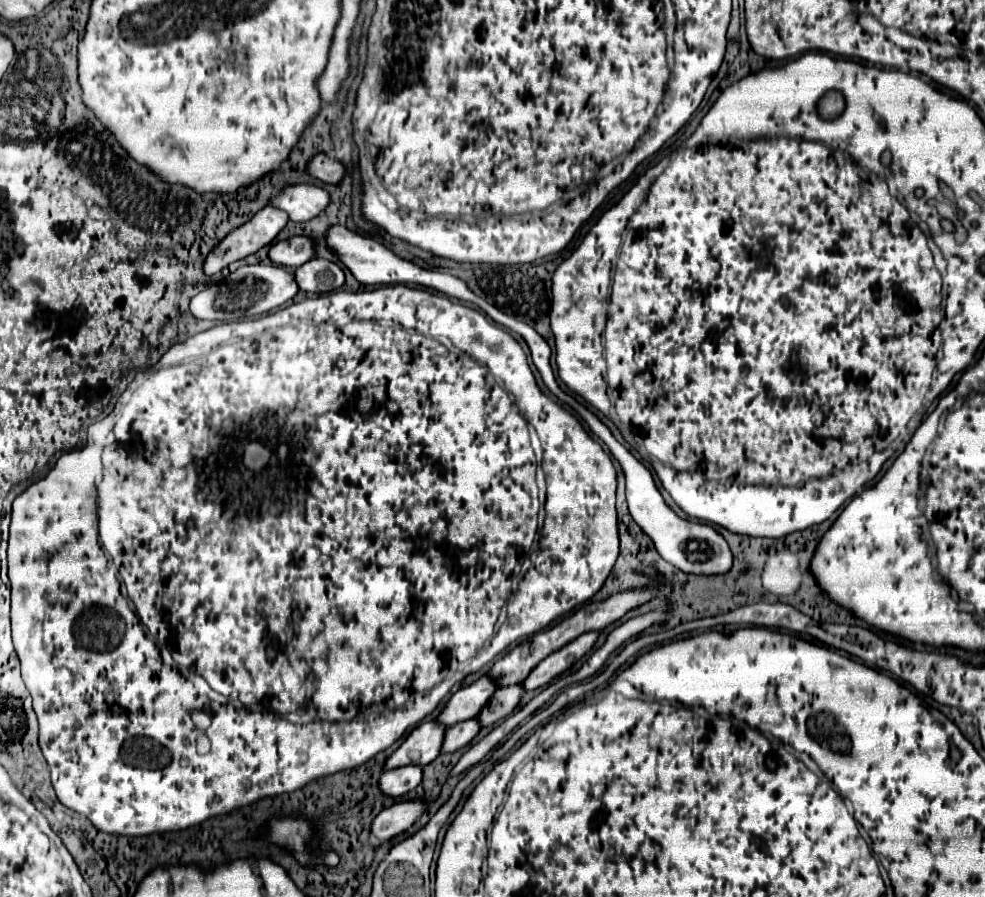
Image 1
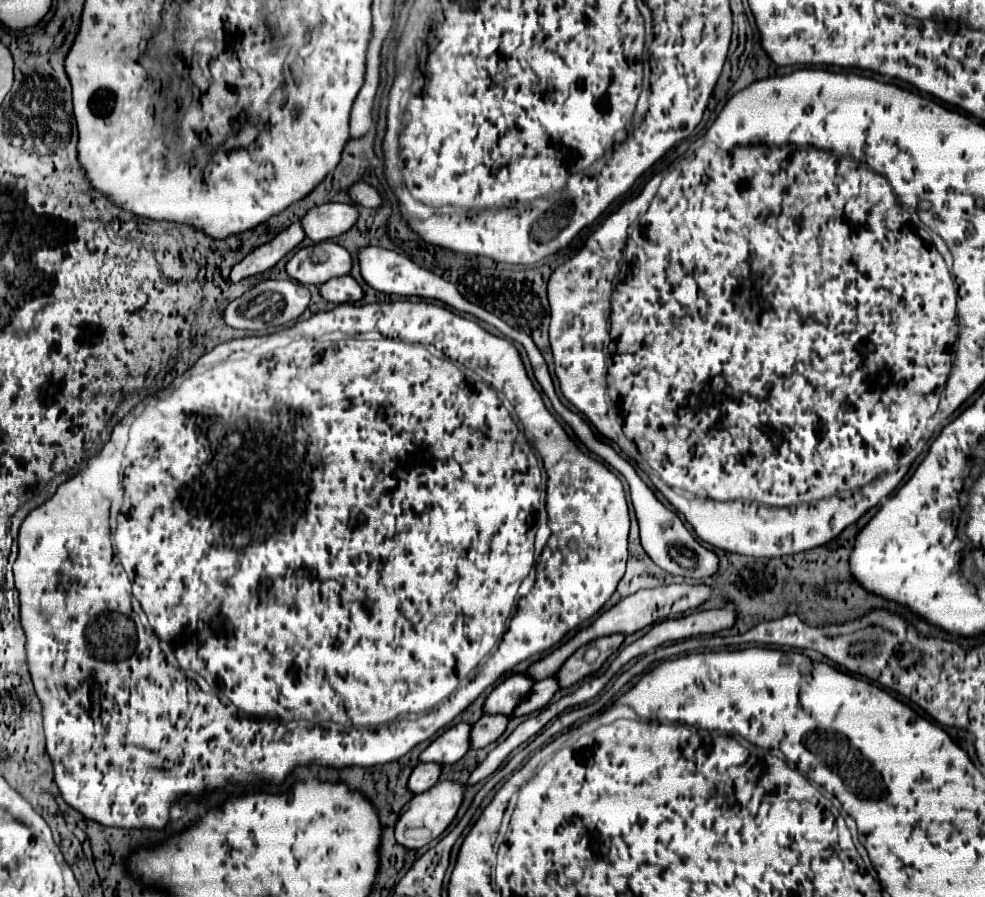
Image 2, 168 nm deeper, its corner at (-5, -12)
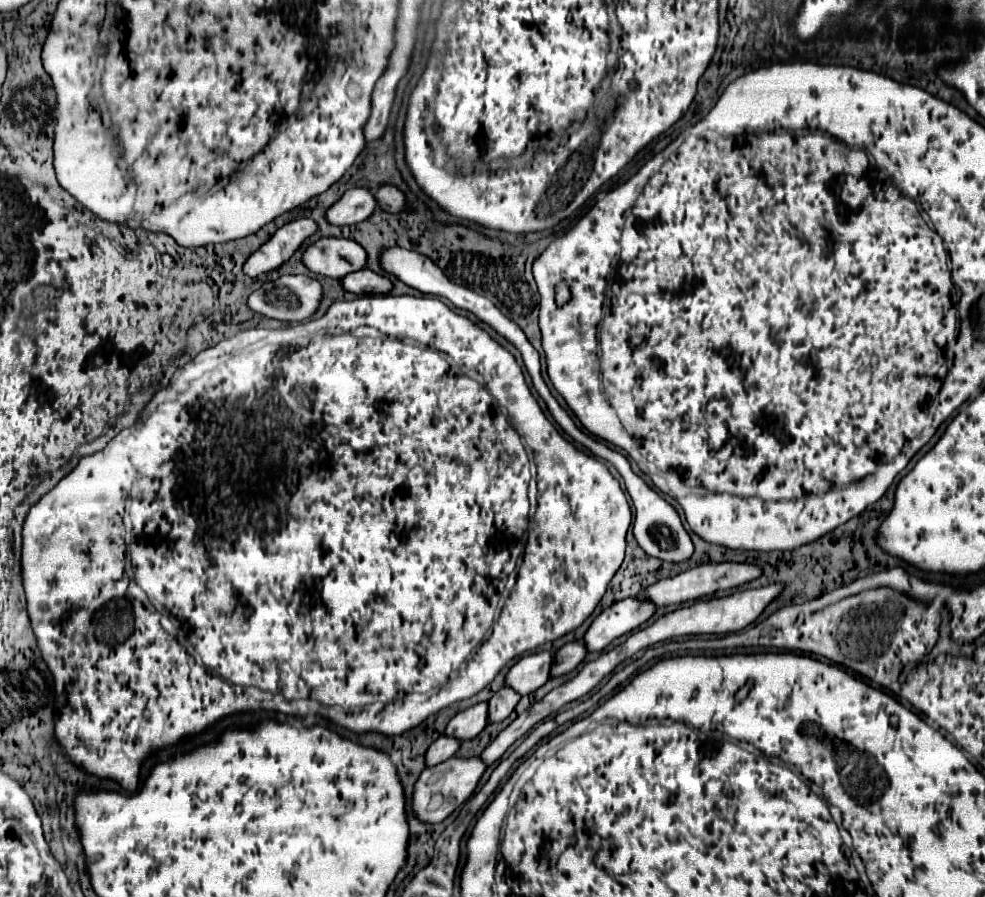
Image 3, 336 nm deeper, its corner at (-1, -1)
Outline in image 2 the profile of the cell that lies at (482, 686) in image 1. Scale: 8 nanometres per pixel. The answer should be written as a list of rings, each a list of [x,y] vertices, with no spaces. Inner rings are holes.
[[[523,673],[507,677],[485,699],[483,713],[485,715],[497,715],[497,713],[511,715],[515,705],[521,699],[525,699],[525,695],[531,691],[531,687],[533,687],[533,681],[527,679],[527,675],[523,675]]]

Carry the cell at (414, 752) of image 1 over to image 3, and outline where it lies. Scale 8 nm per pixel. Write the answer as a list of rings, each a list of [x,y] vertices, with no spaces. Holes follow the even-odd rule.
[[[479,702],[463,712],[459,712],[447,726],[445,734],[455,736],[459,740],[471,740],[475,738],[485,726],[487,726],[487,712],[489,706],[487,702]]]

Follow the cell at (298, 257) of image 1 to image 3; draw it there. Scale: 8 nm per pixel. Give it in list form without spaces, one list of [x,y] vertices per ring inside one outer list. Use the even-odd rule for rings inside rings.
[[[321,238],[305,250],[303,262],[311,272],[341,280],[367,266],[367,252],[355,240]]]

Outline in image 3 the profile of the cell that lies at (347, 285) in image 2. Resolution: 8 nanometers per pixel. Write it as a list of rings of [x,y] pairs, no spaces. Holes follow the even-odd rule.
[[[363,268],[359,272],[353,272],[345,276],[343,288],[353,294],[387,294],[393,288],[393,282],[369,268]]]

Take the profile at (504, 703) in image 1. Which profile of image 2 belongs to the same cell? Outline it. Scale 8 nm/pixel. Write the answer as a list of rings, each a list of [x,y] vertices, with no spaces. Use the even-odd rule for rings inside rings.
[[[555,677],[537,681],[537,683],[533,685],[533,691],[525,697],[525,701],[521,701],[521,703],[515,707],[515,711],[513,711],[513,715],[511,715],[509,719],[513,719],[513,717],[523,717],[523,715],[529,715],[529,713],[533,713],[533,711],[539,711],[541,707],[545,707],[545,705],[551,701],[551,697],[555,695],[557,689],[559,689],[559,687],[557,687]]]

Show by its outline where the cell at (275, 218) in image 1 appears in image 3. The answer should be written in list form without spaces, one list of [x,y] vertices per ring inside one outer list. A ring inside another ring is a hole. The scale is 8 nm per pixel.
[[[297,218],[285,224],[257,252],[249,256],[243,268],[245,274],[257,278],[281,268],[299,250],[299,246],[317,232],[317,228],[317,222],[311,218]]]

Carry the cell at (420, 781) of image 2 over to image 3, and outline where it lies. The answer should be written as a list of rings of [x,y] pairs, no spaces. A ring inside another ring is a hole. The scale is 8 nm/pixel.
[[[441,736],[427,750],[427,766],[435,766],[435,764],[455,756],[459,746],[461,746],[461,740],[453,738],[453,736]]]

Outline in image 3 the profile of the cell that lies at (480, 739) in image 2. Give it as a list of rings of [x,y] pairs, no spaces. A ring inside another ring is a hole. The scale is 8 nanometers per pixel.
[[[509,686],[501,688],[489,700],[489,722],[501,722],[501,720],[505,720],[513,712],[513,708],[517,706],[519,700],[521,700],[521,694],[513,692],[513,688],[509,688]]]

